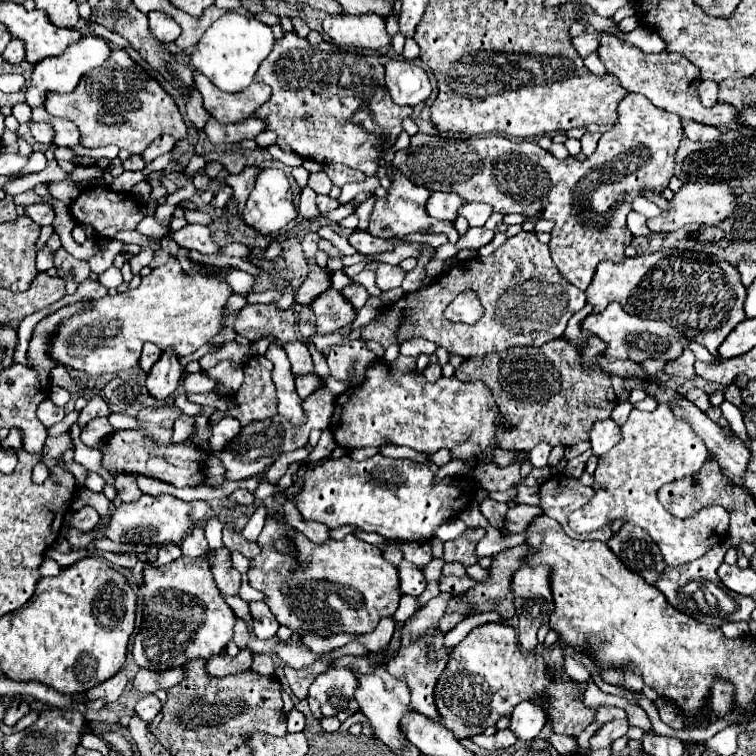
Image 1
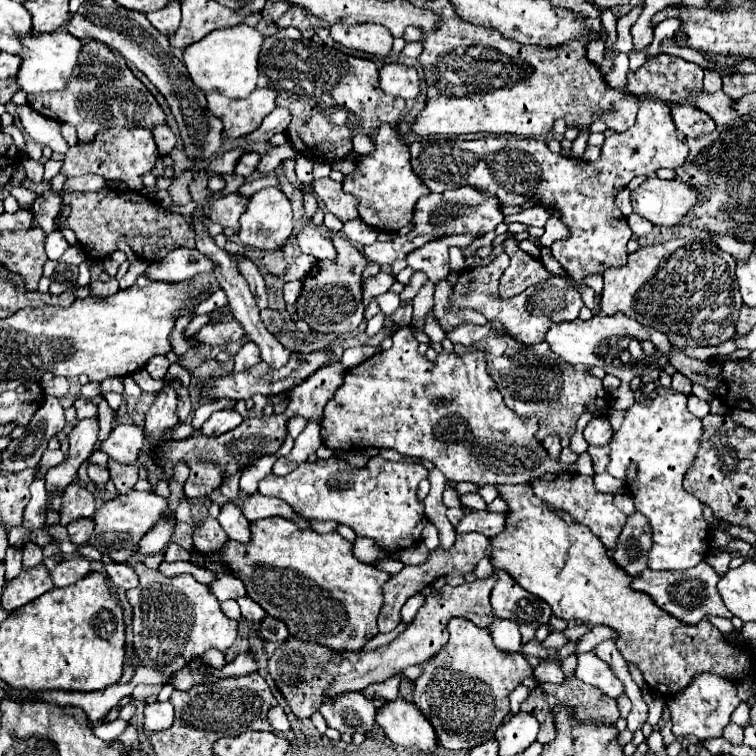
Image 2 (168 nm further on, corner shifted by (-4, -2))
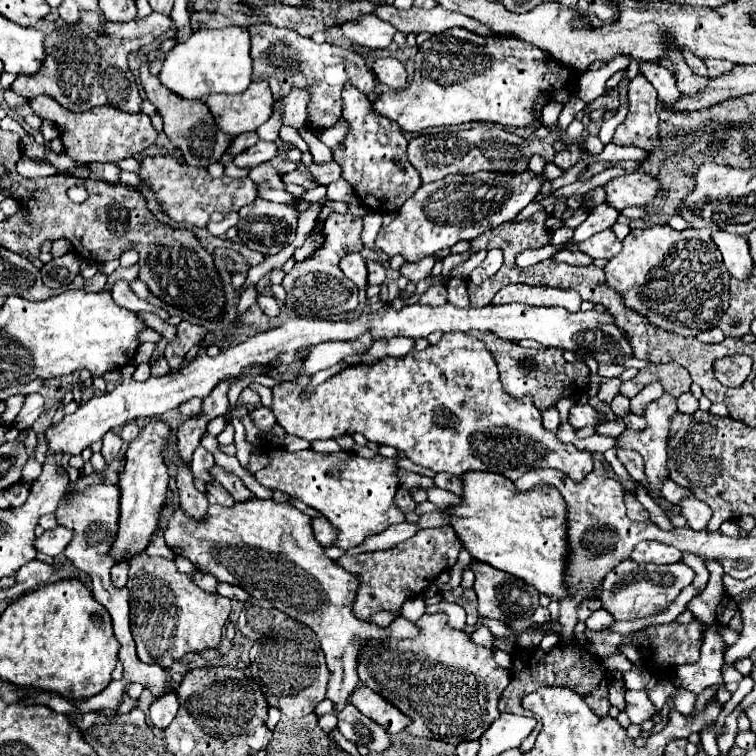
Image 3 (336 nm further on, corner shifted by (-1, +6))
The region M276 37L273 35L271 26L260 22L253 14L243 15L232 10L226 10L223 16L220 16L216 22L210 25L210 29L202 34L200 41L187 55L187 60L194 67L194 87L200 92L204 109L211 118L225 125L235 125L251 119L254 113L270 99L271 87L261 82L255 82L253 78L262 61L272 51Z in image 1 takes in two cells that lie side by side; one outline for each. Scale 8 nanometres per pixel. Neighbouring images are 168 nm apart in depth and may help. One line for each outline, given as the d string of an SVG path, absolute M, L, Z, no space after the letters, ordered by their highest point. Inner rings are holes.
M226 10L223 16L220 16L216 22L210 25L210 29L202 34L200 41L194 45L187 55L187 60L194 67L195 73L203 74L209 82L212 82L213 86L216 86L216 89L229 93L241 92L252 84L258 67L272 51L276 37L273 35L271 26L260 22L253 14L243 15L232 10Z
M194 72L193 79L206 112L225 125L235 125L251 119L272 95L271 87L261 82L252 81L241 92L229 93L216 89L203 74Z

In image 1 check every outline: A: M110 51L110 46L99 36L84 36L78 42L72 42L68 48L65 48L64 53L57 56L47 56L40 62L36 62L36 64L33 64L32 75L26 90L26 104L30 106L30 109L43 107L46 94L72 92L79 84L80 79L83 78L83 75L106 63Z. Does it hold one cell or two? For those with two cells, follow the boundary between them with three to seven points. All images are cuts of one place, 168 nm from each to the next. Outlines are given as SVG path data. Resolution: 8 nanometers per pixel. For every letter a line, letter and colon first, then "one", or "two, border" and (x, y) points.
A: one

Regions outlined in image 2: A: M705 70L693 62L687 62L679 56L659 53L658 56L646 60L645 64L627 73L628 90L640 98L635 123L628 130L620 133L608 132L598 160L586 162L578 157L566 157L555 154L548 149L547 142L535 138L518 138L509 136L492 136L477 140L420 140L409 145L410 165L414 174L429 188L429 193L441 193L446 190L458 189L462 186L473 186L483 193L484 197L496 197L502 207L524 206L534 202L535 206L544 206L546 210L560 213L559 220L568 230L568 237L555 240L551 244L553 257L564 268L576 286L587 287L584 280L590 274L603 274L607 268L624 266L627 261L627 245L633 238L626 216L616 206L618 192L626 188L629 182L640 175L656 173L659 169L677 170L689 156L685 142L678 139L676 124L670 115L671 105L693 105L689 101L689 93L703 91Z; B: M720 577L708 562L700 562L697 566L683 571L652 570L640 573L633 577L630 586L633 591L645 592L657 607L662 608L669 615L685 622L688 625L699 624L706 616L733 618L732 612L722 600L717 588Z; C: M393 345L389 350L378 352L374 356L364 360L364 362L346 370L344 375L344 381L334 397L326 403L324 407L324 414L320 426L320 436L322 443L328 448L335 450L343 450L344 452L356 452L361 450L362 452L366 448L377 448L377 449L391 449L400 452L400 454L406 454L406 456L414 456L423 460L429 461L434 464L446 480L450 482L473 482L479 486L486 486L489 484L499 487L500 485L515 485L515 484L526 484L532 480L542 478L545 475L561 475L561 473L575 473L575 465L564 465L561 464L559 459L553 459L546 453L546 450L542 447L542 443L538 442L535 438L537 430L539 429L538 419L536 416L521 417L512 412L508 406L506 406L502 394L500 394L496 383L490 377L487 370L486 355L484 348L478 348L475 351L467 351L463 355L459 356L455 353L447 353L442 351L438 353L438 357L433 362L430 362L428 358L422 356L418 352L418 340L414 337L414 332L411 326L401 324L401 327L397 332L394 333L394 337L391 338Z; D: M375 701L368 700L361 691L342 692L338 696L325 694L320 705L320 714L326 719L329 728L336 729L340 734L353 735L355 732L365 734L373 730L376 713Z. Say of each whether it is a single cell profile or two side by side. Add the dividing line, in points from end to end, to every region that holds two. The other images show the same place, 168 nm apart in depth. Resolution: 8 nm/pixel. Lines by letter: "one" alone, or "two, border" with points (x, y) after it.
A: two, border (640, 98), (642, 96), (655, 98), (669, 106)
B: one
C: one
D: one

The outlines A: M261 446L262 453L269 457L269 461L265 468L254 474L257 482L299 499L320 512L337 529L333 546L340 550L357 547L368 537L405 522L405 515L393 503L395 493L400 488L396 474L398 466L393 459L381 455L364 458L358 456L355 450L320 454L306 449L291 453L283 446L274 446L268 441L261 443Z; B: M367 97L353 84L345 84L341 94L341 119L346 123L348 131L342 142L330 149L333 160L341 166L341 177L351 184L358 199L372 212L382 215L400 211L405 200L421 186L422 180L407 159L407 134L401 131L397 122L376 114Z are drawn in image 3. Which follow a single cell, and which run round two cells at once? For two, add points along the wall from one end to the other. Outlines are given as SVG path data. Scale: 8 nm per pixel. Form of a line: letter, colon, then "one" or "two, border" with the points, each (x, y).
A: one
B: one

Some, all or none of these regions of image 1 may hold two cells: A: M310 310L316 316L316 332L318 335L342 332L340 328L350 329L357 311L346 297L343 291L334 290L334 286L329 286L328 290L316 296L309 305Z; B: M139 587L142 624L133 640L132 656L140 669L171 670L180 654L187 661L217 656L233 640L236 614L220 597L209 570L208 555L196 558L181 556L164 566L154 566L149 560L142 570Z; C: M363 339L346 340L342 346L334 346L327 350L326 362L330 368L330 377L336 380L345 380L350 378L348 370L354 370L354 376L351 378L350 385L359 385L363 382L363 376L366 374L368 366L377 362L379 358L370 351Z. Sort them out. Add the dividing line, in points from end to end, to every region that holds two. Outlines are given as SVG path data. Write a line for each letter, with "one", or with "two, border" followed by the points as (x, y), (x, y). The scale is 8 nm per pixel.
A: one
B: one
C: one

